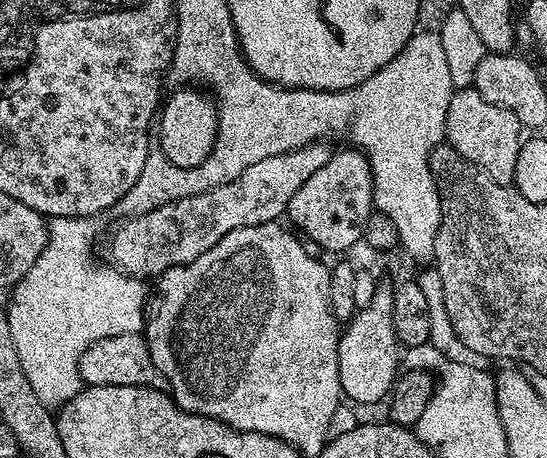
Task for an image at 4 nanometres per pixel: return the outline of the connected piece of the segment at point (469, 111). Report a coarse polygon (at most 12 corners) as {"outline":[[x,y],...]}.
{"outline":[[454,91],[445,140],[512,185],[522,139],[511,110]]}

